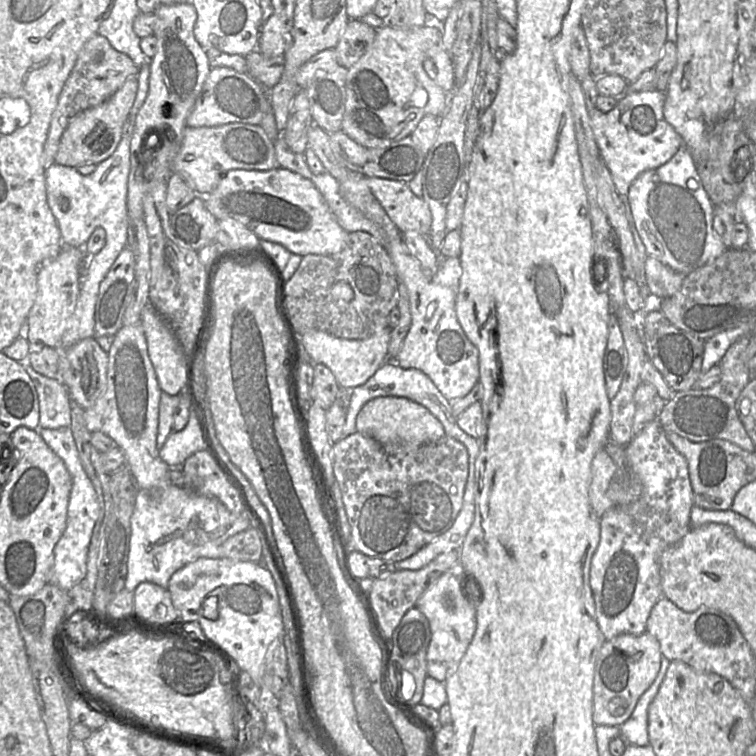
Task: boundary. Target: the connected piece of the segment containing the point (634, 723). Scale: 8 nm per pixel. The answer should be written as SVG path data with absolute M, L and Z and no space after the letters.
M661 658L659 672L650 687L641 695L629 719L620 726L621 736L628 744L645 746L650 744L648 736L648 708L665 677L670 660Z

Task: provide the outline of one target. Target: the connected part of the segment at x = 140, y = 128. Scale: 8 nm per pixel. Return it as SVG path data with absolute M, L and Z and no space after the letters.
M192 3L160 5L153 15L156 19L153 36L157 39L157 51L150 60L148 95L136 116L130 154L134 154L141 138L148 144L154 144L153 127L158 127L158 123L173 127L175 142L180 148L187 117L211 70L206 51L194 37L197 13Z

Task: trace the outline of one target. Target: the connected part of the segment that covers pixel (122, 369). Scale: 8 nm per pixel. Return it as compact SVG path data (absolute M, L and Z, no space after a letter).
M141 322L123 326L113 336L108 358L106 389L92 407L85 409L84 419L86 427L91 433L99 431L111 437L118 447L123 450L126 463L139 489L167 486L170 484L170 467L159 456L157 447L159 403L162 390L148 355L147 340Z

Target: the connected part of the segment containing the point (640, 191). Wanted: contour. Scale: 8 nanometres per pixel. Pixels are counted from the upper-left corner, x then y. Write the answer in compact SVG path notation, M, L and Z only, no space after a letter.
M685 145L662 166L640 174L631 184L627 194L632 217L647 257L660 261L685 277L721 256L727 246L713 230L714 205L706 193L689 149Z

